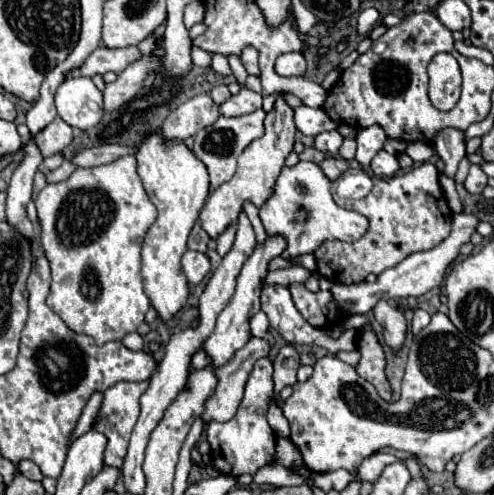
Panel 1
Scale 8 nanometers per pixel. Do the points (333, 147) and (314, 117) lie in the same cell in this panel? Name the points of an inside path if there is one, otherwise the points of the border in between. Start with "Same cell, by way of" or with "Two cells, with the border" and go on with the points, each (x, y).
Two cells, with the border (314, 137), (316, 137), (318, 134), (321, 134), (322, 132), (337, 130)

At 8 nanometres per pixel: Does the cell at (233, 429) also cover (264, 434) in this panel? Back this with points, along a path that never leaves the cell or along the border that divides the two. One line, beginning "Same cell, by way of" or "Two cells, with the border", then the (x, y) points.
Same cell, by way of (234, 436)

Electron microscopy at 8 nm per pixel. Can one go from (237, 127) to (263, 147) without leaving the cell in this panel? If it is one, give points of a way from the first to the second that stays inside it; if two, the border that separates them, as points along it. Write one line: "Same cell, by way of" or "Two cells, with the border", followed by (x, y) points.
Two cells, with the border (211, 191), (232, 179), (237, 168), (238, 156), (254, 140), (264, 135), (264, 120), (267, 113)

